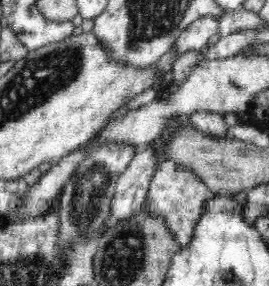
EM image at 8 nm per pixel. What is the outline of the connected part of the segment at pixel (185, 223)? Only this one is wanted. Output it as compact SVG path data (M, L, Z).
M174 160L160 162L149 182L149 193L144 203L145 212L153 214L153 217L163 217L171 233L177 238L177 243L184 247L193 240L197 222L200 222L201 214L205 213L205 202L211 200L213 194L209 186L188 166Z

